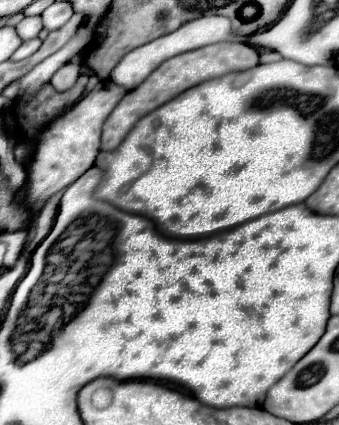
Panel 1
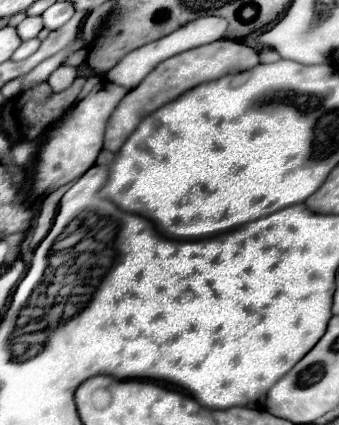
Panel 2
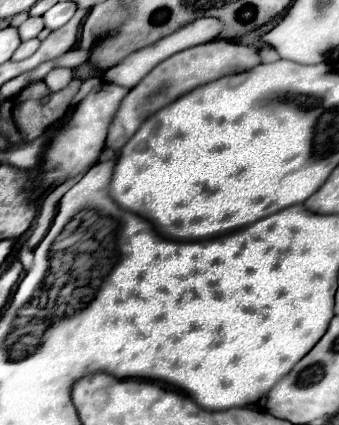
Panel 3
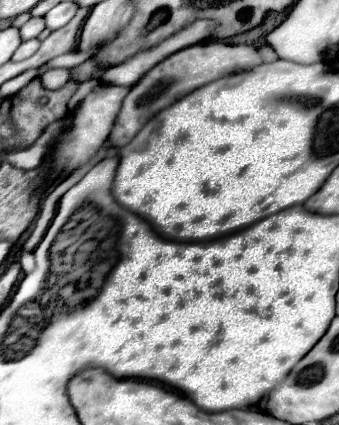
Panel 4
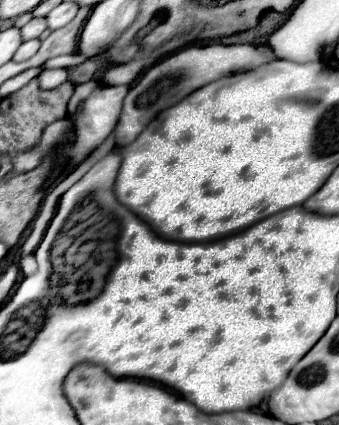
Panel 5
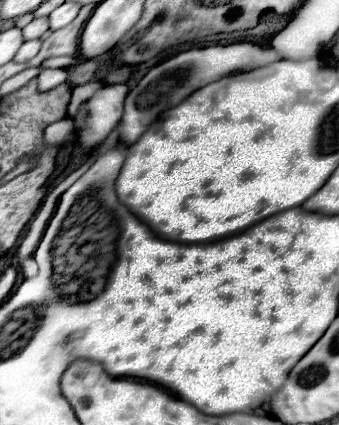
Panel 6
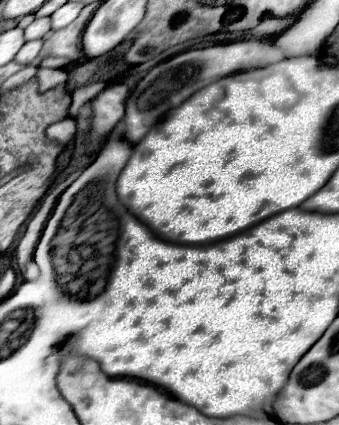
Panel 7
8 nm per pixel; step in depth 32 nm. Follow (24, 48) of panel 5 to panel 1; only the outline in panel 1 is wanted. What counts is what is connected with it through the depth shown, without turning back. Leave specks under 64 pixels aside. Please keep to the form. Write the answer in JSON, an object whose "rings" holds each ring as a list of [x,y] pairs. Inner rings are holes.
{"rings":[[[32,38],[32,40],[26,40],[26,42],[22,42],[22,46],[12,54],[12,58],[10,60],[24,60],[24,58],[28,58],[28,56],[32,56],[38,48],[40,48],[40,44],[42,44],[42,40],[40,38]]]}

